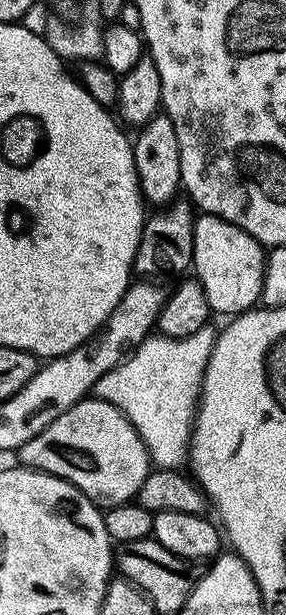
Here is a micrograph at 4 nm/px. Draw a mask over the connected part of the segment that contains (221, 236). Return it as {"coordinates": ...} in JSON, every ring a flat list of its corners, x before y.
{"coordinates":[[199,215,195,219,195,242,192,272,204,286,211,313,225,318,241,316,261,301,267,249,252,234,240,230,219,216]]}

